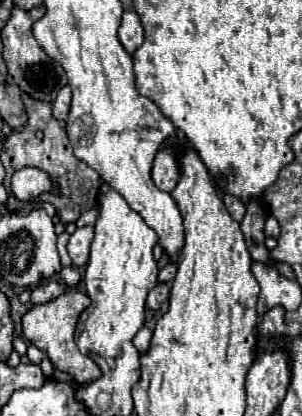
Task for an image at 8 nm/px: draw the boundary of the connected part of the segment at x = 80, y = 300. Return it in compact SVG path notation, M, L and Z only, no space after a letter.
M66 290L62 296L58 296L56 300L50 300L46 304L38 304L32 306L26 316L22 318L22 328L24 328L24 336L36 346L40 348L44 354L48 354L48 358L52 360L54 368L62 370L62 372L70 372L78 384L90 384L94 380L98 380L102 376L98 364L90 358L84 356L76 342L74 342L74 332L76 332L76 322L80 318L80 314L90 306L90 298L78 290Z

